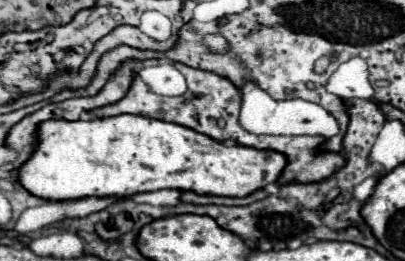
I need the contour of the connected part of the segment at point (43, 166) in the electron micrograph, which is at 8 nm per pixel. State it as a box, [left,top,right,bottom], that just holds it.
[16,115,286,201]

